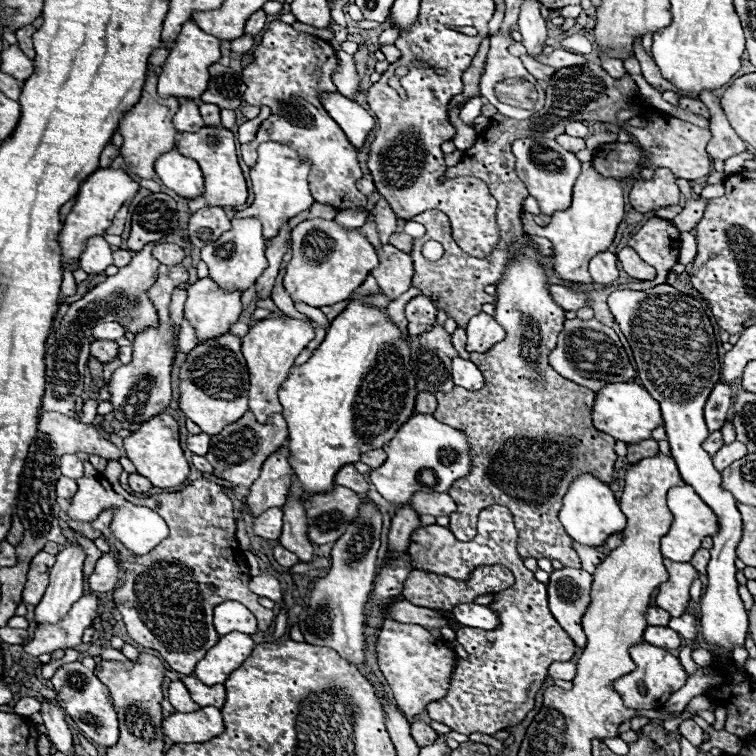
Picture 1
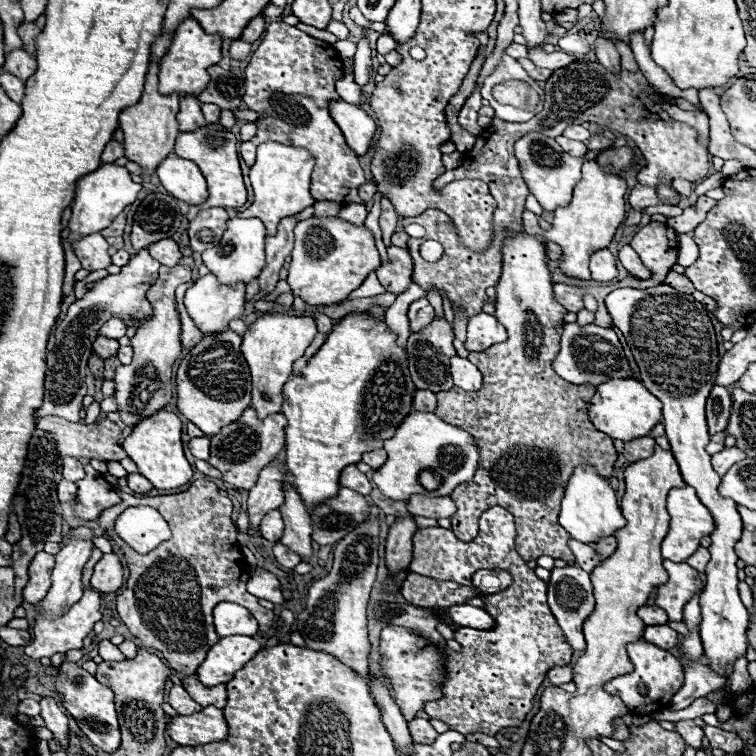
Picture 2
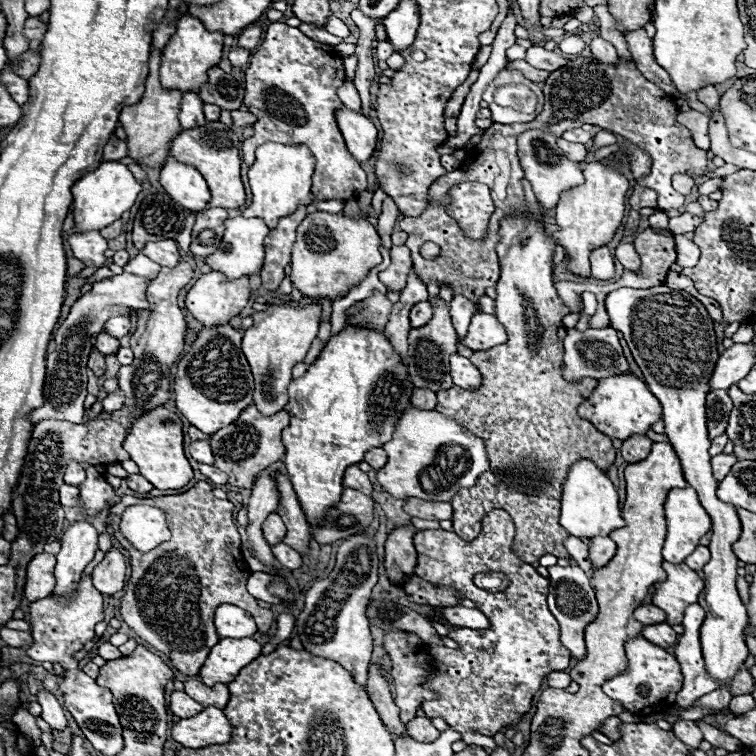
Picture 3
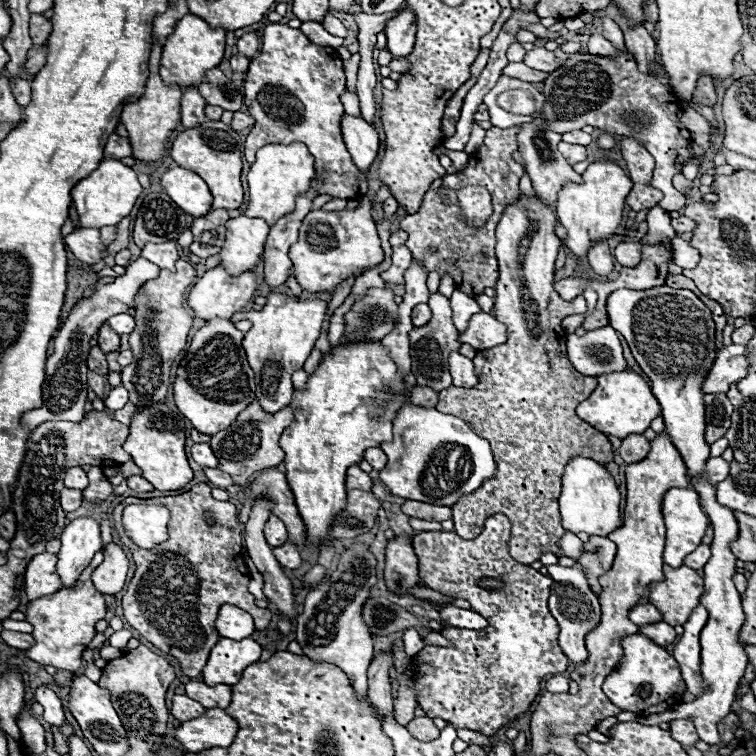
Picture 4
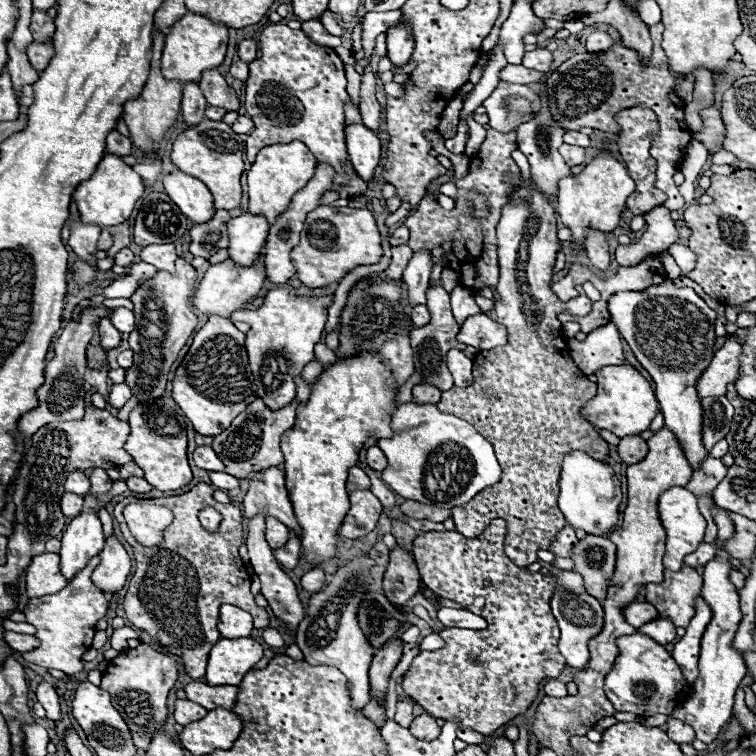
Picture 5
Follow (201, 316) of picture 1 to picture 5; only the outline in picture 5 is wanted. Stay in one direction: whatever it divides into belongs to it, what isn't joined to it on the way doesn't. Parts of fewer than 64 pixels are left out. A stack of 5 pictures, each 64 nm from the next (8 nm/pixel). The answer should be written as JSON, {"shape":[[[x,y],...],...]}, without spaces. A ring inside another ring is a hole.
{"shape":[[[224,260],[206,270],[204,278],[200,280],[200,284],[192,296],[192,304],[204,316],[230,316],[234,310],[244,308],[244,304],[250,298],[256,298],[256,294],[262,288],[264,278],[266,278],[266,270],[258,262],[254,262],[252,266],[246,266],[246,268],[238,268],[232,264],[232,260]]]}

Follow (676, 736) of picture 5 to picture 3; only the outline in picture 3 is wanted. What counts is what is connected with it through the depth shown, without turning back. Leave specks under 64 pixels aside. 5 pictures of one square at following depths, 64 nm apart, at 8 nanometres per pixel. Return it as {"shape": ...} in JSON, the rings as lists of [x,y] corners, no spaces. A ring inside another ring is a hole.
{"shape":[[[678,720],[678,722],[674,722],[674,728],[672,728],[672,732],[686,744],[686,746],[690,746],[690,748],[698,748],[700,746],[700,742],[702,742],[702,732],[700,732],[700,728],[696,726],[696,722],[692,722],[692,720]]]}

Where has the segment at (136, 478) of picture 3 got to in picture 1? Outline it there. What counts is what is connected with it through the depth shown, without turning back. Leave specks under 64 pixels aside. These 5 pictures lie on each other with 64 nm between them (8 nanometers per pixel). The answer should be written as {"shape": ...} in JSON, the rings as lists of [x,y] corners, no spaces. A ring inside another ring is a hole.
{"shape":[[[130,474],[128,484],[130,484],[130,488],[132,488],[134,492],[148,492],[148,490],[152,488],[152,484],[150,484],[144,476],[140,476],[140,474]]]}

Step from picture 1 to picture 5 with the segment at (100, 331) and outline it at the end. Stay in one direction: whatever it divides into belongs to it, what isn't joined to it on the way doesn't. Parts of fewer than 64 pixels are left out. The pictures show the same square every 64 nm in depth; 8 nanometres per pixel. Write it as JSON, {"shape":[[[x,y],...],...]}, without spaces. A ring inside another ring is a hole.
{"shape":[[[116,308],[114,310],[114,314],[110,316],[110,320],[112,320],[112,324],[114,324],[114,328],[118,330],[118,332],[132,332],[134,330],[134,314],[128,310],[128,308]]]}

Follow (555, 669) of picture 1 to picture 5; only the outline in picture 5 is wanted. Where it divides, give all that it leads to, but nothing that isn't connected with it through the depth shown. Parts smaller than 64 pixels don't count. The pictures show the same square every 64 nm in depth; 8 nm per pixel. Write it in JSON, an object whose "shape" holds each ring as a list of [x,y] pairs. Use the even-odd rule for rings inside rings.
{"shape":[[[550,680],[550,682],[546,682],[544,690],[546,690],[548,696],[566,696],[566,694],[568,694],[566,684],[560,682],[560,680]]]}

